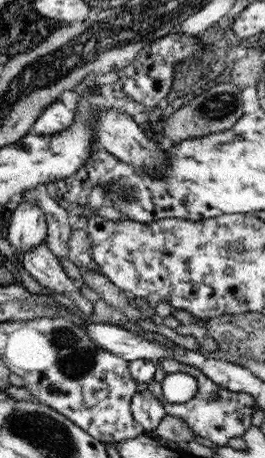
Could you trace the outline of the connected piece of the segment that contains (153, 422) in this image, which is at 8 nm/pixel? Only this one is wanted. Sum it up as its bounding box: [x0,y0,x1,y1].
[130,389,167,430]

